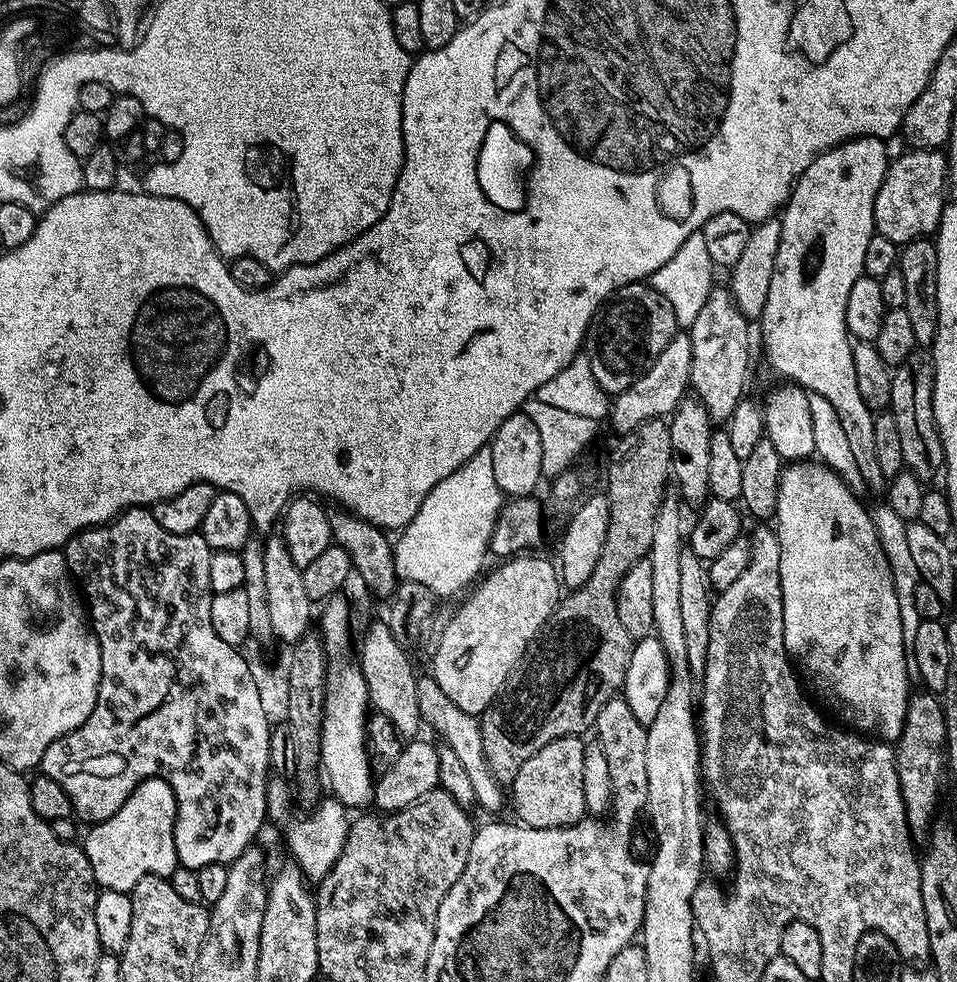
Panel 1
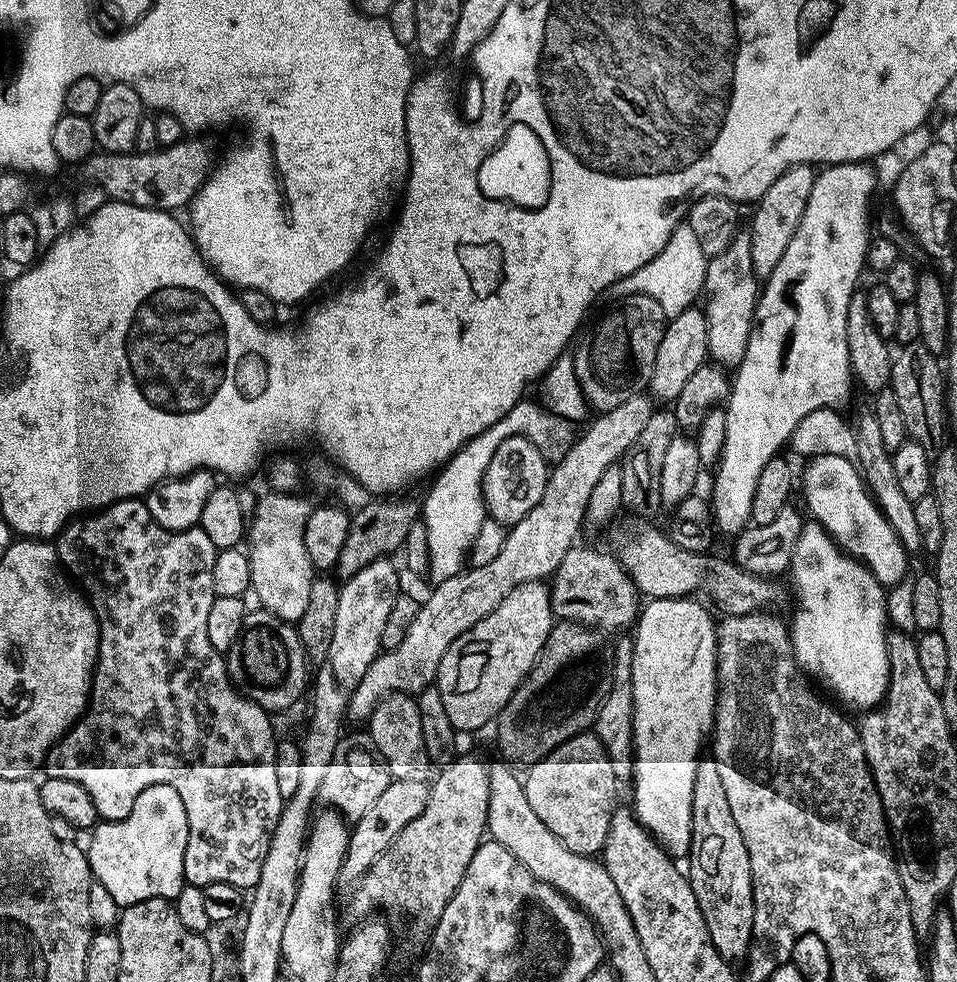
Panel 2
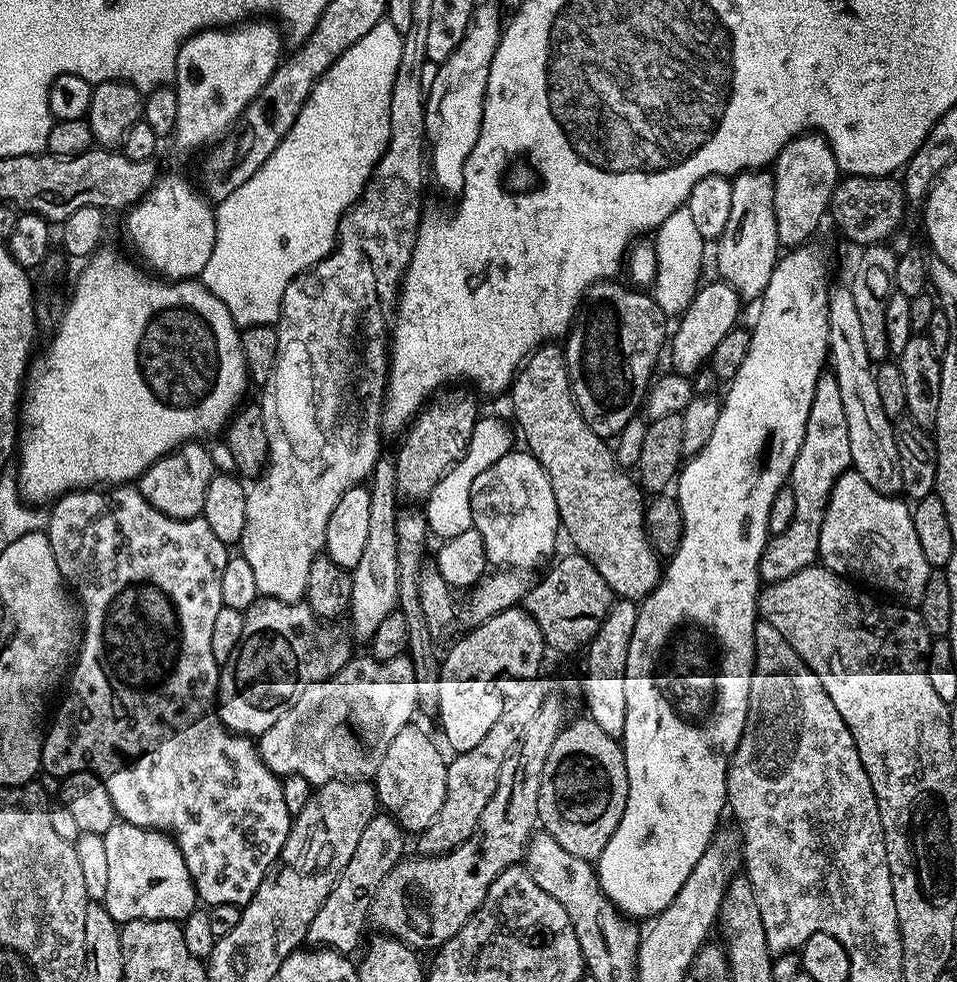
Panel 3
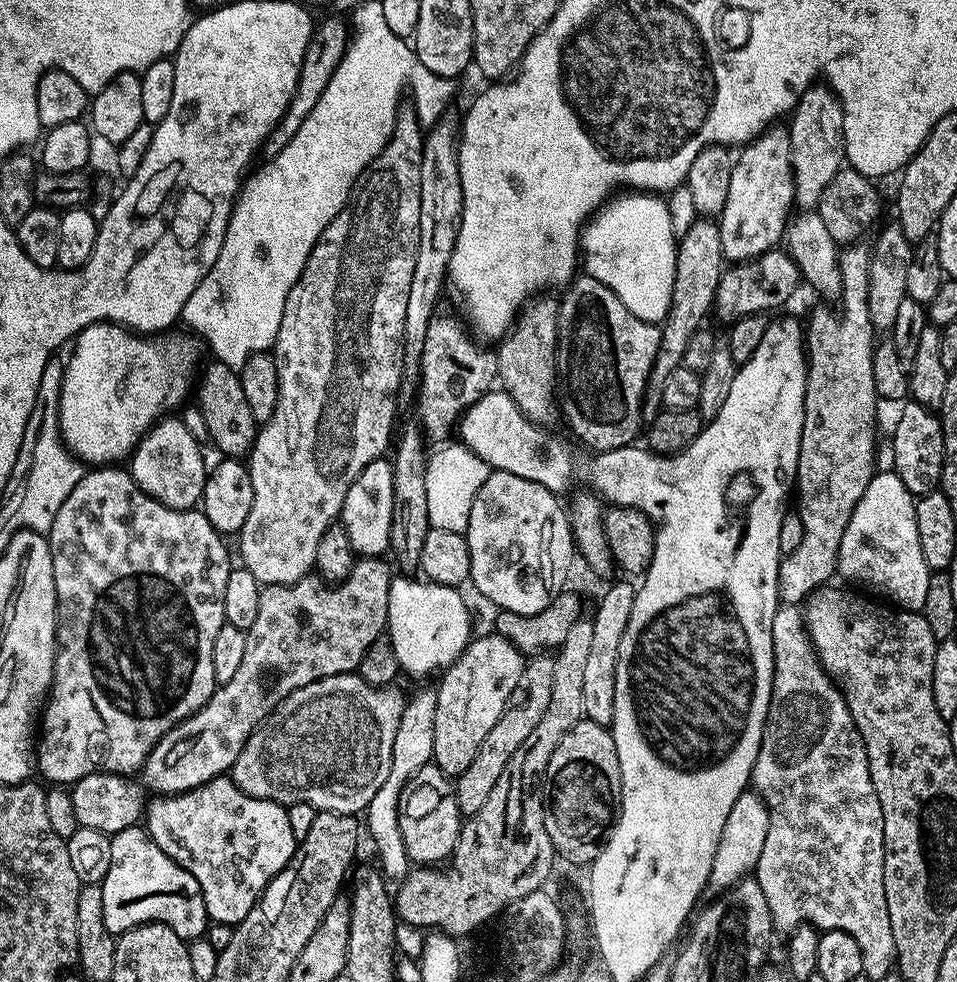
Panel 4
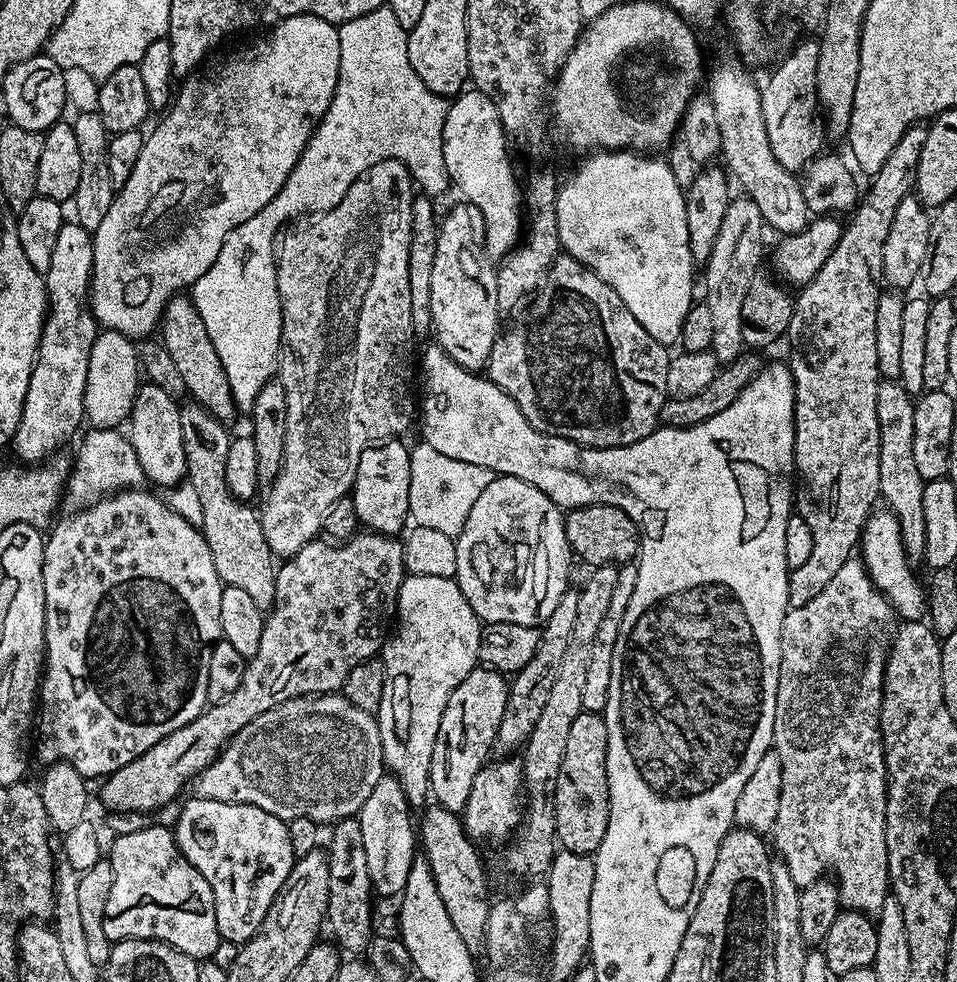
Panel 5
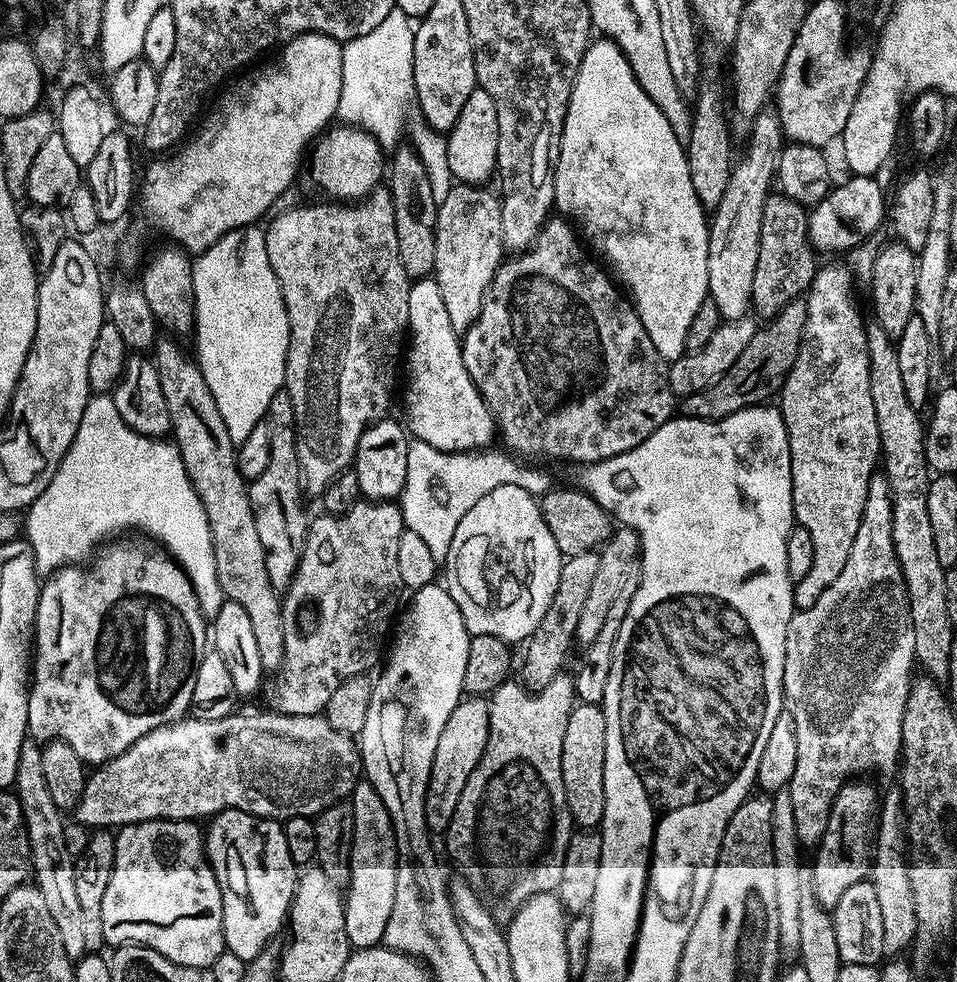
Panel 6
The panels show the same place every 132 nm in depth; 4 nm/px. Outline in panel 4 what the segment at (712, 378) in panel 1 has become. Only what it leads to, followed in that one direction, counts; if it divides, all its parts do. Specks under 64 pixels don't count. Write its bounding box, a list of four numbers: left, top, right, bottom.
[718,126,795,261]

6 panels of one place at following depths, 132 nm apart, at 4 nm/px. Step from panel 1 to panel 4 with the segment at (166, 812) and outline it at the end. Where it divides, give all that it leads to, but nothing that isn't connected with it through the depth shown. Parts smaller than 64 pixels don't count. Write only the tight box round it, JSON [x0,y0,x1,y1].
[102,827,210,942]

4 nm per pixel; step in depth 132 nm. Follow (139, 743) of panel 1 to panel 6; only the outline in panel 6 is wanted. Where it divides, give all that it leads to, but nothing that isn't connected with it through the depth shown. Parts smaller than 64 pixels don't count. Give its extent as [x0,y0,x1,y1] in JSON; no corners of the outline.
[28,538,298,962]

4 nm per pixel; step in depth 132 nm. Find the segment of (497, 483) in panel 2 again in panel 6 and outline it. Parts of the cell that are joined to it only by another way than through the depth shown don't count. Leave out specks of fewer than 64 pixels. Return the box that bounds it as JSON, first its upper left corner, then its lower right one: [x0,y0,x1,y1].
[442,486,561,642]

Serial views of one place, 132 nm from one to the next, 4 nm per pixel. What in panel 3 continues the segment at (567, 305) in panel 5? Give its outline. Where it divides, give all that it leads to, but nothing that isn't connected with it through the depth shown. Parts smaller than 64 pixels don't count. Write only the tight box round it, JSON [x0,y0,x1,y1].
[566,282,666,438]

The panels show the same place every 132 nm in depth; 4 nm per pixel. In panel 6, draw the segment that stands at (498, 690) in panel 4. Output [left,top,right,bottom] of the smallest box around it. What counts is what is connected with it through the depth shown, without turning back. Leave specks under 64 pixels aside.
[424,696,489,833]

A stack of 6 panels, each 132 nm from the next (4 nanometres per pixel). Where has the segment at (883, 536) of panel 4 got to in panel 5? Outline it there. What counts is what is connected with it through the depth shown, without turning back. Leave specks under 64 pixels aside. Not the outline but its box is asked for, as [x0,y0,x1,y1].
[858,510,928,621]

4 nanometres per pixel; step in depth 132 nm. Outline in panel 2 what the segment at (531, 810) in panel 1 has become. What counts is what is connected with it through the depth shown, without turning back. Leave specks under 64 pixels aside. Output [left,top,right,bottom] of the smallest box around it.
[522,730,617,857]

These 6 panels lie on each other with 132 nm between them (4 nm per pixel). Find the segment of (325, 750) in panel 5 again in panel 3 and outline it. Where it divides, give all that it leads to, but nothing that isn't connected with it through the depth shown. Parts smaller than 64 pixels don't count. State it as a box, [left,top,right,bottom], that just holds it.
[259,654,418,786]

